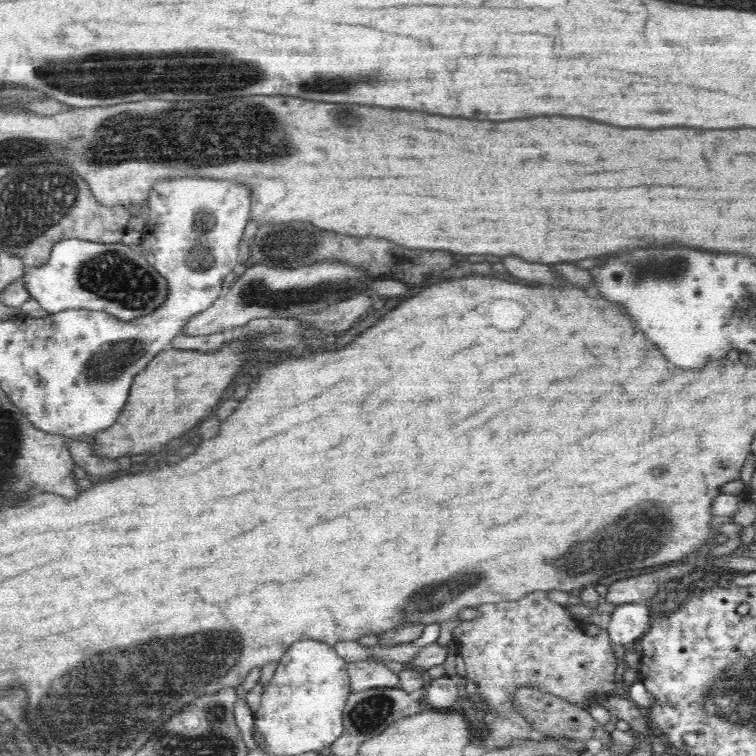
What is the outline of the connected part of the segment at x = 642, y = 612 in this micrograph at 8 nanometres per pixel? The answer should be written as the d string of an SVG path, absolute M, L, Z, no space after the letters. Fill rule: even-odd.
M630 602L616 605L610 614L607 631L611 642L621 648L634 644L648 632L652 615L647 602Z

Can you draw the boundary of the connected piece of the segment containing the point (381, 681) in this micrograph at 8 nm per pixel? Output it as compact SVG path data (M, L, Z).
M366 660L347 664L352 693L364 692L370 688L396 688L399 686L398 674L388 669L385 664Z

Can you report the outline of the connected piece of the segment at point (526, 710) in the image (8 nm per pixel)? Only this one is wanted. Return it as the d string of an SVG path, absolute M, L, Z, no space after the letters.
M530 688L519 689L514 694L514 707L524 715L524 719L532 725L533 733L548 733L548 735L566 735L566 737L599 738L601 742L610 740L610 729L594 720L587 708L576 706L571 702L561 700L559 697L551 696Z

